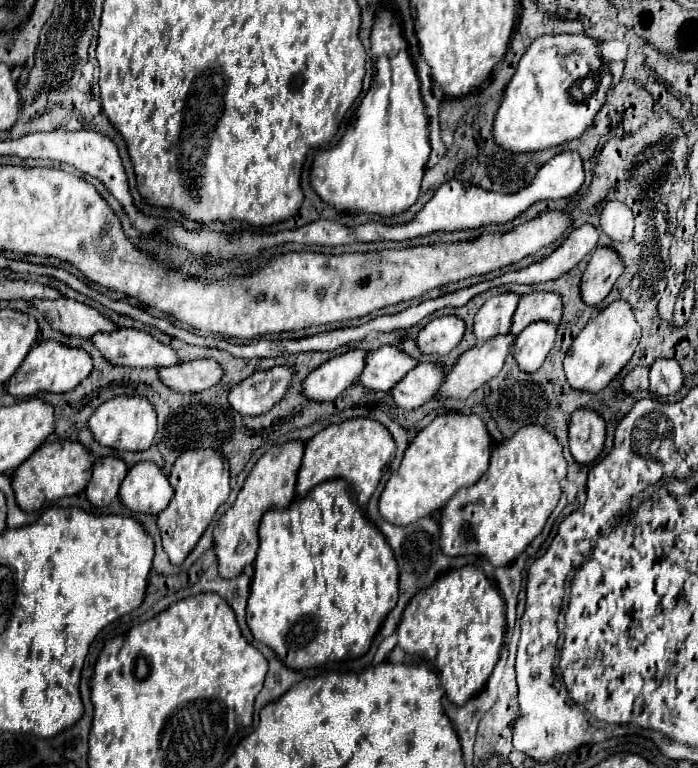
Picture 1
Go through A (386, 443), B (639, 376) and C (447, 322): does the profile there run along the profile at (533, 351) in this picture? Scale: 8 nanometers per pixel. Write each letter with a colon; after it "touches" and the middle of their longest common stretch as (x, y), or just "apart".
A: apart
B: apart
C: apart

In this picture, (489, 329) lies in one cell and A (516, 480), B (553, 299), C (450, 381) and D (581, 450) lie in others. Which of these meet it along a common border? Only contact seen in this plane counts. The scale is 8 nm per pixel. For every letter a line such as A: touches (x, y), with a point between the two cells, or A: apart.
A: apart
B: touches (512, 314)
C: touches (494, 337)
D: apart

